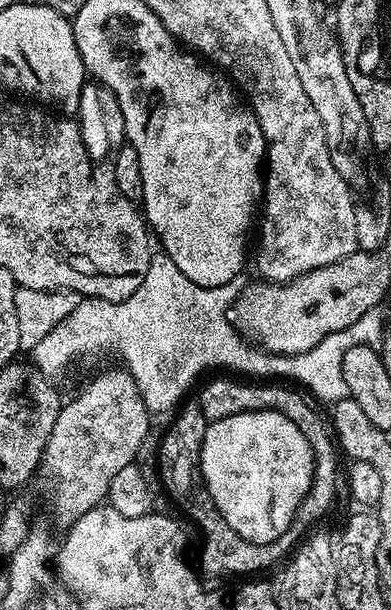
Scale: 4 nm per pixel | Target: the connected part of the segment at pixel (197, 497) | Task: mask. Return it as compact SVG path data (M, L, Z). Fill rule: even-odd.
M229 375L214 377L217 378L202 387L201 394L197 397L198 406L195 402L186 400L172 414L173 422L170 423L169 430L162 435L161 446L157 449L157 473L161 476L161 485L165 488L166 495L201 528L201 537L205 540L205 553L209 556L205 569L211 576L221 577L224 573L261 575L264 574L261 573L264 569L284 562L294 552L298 542L306 536L307 531L314 528L313 521L321 521L328 515L329 508L337 497L339 449L330 426L321 422L320 415L296 393L296 388L285 383L254 383L249 379L234 379ZM255 409L274 409L277 413L287 415L287 419L291 419L291 423L295 423L295 427L303 431L307 443L313 449L313 478L309 493L303 499L300 510L287 527L287 531L283 531L279 539L266 545L251 543L231 528L227 519L223 519L223 515L215 507L201 477L201 444L207 422L227 419L231 415L248 413Z

